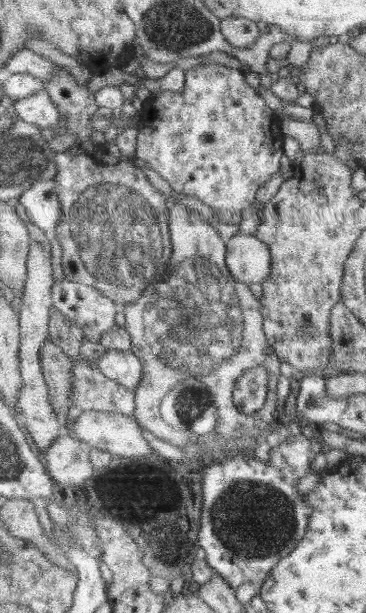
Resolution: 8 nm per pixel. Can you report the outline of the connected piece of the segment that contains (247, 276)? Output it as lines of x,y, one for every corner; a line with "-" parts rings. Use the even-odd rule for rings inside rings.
257,236
235,238
229,245
227,267
240,283
265,284
271,274
271,249

